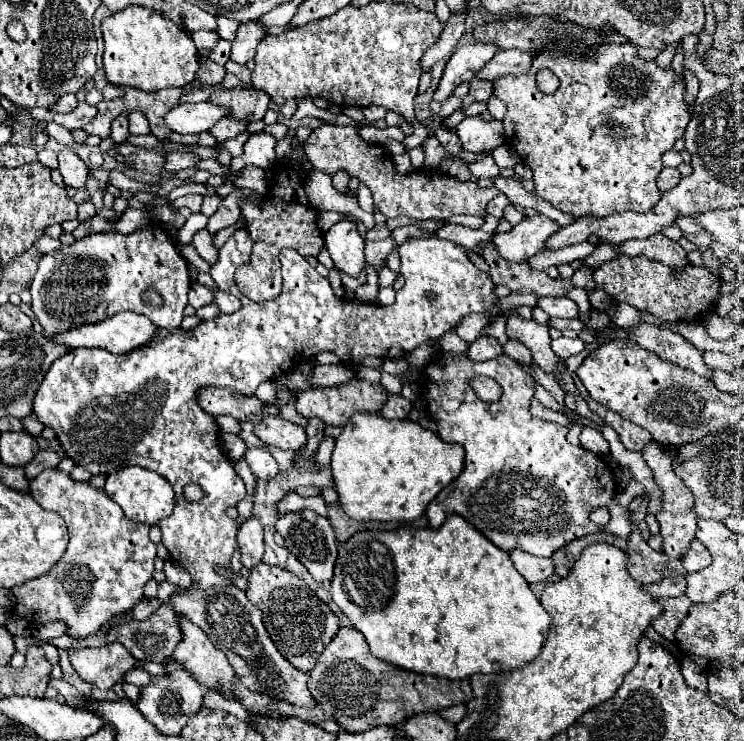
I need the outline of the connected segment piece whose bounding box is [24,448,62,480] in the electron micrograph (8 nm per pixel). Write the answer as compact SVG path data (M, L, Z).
M52 448L40 450L40 452L36 454L36 458L24 468L26 478L28 478L28 480L34 480L34 476L38 476L42 470L46 470L46 468L54 468L54 466L58 466L60 462L62 462L62 458L60 458Z

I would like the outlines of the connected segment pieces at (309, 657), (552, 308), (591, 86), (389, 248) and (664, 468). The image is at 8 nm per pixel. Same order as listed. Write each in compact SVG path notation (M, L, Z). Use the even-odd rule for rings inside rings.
M258 564L252 568L246 596L264 612L264 626L280 654L298 670L310 672L338 632L338 616L304 584L302 578L280 566Z
M568 296L564 298L540 298L538 306L548 314L556 318L578 318L578 304L570 300Z
M608 44L606 48L602 48L602 52L598 52L598 60L578 60L578 56L554 56L554 52L538 52L534 62L532 62L532 68L530 72L522 74L522 76L500 76L500 80L494 80L494 96L500 98L506 106L508 106L508 112L504 116L504 132L506 132L506 140L508 144L512 146L514 144L514 150L518 152L518 156L532 168L534 172L534 194L546 202L550 202L554 208L558 208L560 212L566 212L566 214L572 214L574 218L588 218L588 216L594 216L594 218L602 218L602 216L610 216L610 214L616 214L616 212L626 212L626 210L632 210L632 212L650 212L656 202L660 200L660 190L656 186L656 176L660 174L662 170L662 154L666 150L670 150L674 146L674 142L678 138L684 136L684 128L686 124L690 122L690 106L686 104L684 96L686 96L686 80L682 76L676 76L676 72L672 68L660 68L656 64L656 60L644 60L638 56L638 48L634 44L622 44L622 46L616 46L616 44ZM540 68L548 68L550 72L554 72L560 80L560 88L546 96L542 92L538 92L536 88L536 72Z
M388 236L384 240L378 240L378 242L366 242L366 262L376 272L380 272L386 266L388 254L394 252L396 248L398 248L398 244L396 244L396 240L392 236Z
M654 440L648 442L642 448L642 456L648 462L648 466L652 468L654 480L658 482L658 486L664 492L664 508L662 508L660 514L656 514L656 520L660 522L660 534L662 534L662 540L664 540L664 552L668 556L682 558L686 554L686 550L690 548L690 542L694 540L694 532L696 532L696 514L690 510L694 498L688 492L688 488L682 484L682 480L672 472L672 458L662 444L658 444Z

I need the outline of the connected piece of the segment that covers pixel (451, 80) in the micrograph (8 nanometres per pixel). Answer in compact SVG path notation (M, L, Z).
M468 44L468 46L458 46L456 52L450 56L446 70L442 74L442 80L438 84L438 90L434 94L434 100L444 100L448 98L454 88L462 82L468 82L476 76L478 70L484 68L488 60L498 52L494 44Z

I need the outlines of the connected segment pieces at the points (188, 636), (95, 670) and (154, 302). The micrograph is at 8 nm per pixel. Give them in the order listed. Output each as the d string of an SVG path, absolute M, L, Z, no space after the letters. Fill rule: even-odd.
M178 614L178 626L182 628L182 640L174 650L174 660L190 670L198 682L214 690L224 688L230 698L234 670L230 668L226 656L212 646L202 628L188 622L182 614Z
M122 644L70 650L68 656L78 676L102 690L110 690L114 682L122 682L124 672L134 668L134 658Z
M144 290L142 292L142 300L144 300L146 306L152 306L152 308L160 308L164 304L162 296L156 290Z

